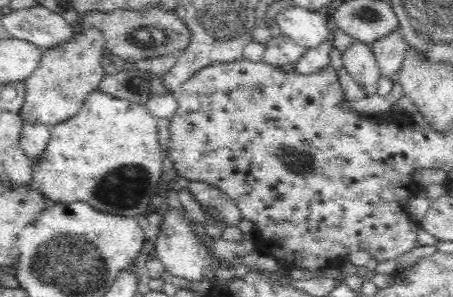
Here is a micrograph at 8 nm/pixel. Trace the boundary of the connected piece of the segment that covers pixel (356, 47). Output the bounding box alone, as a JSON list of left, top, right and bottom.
[342,42,381,96]

